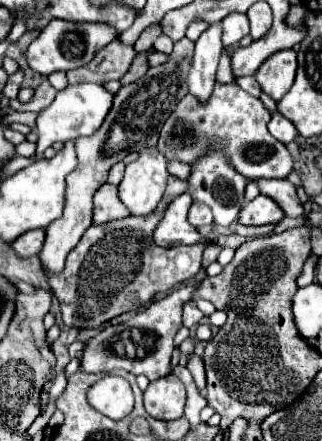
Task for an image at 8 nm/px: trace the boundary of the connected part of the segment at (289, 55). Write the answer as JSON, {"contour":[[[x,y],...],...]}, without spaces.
{"contour":[[[281,50],[261,64],[261,68],[255,72],[255,80],[259,82],[265,94],[269,94],[275,102],[279,102],[293,86],[295,70],[297,70],[297,54],[293,50]]]}

